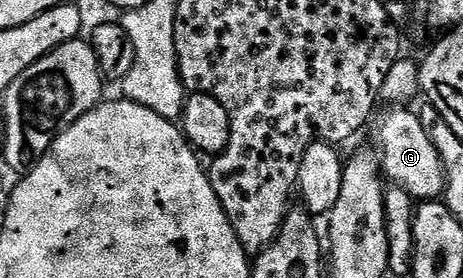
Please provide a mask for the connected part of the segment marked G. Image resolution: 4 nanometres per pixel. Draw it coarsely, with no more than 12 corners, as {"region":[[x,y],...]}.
{"region":[[418,114],[379,119],[381,171],[416,201],[445,191],[445,168]]}

